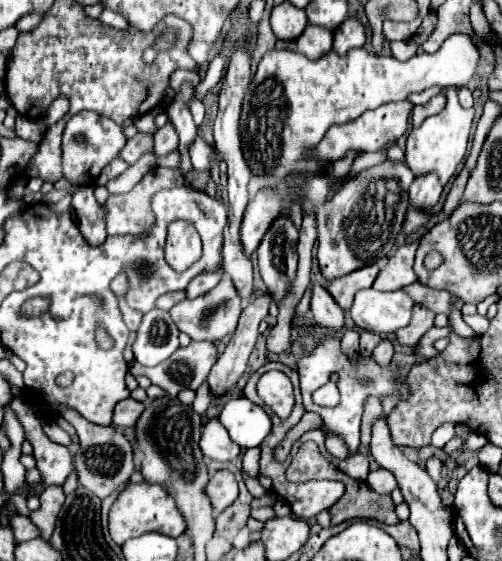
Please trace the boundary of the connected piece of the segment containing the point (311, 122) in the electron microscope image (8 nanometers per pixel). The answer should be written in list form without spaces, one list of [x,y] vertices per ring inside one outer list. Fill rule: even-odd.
[[[452,34],[450,38],[446,38],[446,42],[440,46],[438,52],[434,54],[418,52],[406,62],[400,62],[392,56],[368,54],[364,48],[350,50],[346,56],[328,52],[318,60],[308,60],[306,56],[298,52],[290,52],[290,50],[282,50],[282,52],[272,50],[264,54],[264,58],[260,60],[258,70],[242,102],[240,138],[242,138],[244,158],[252,174],[270,176],[276,180],[282,180],[290,172],[318,172],[322,168],[322,162],[310,160],[308,152],[312,152],[318,146],[318,142],[324,138],[330,126],[346,124],[358,118],[364,110],[376,108],[384,102],[406,100],[410,94],[422,92],[434,84],[442,88],[448,88],[448,86],[462,88],[474,76],[476,64],[478,64],[478,48],[472,44],[472,38],[468,34]]]

